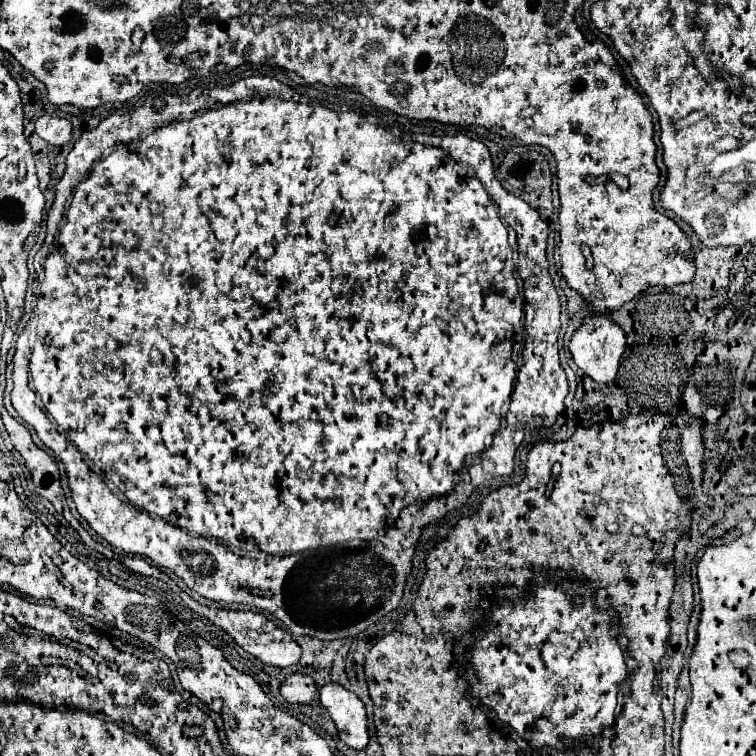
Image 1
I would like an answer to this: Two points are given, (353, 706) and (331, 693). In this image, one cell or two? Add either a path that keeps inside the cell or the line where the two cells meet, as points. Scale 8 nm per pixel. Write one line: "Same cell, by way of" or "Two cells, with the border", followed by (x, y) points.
Same cell, by way of (344, 696)

